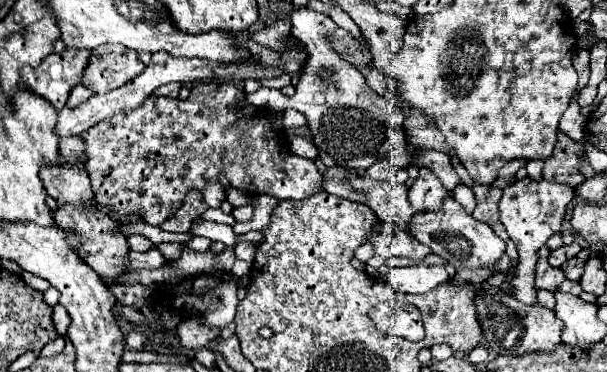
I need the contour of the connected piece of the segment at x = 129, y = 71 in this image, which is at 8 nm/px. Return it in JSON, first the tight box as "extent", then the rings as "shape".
{"extent":[82,44,146,94],"shape":[[[118,44],[98,46],[92,52],[82,84],[96,94],[106,94],[142,74],[146,66],[140,62],[138,52],[126,50]]]}

